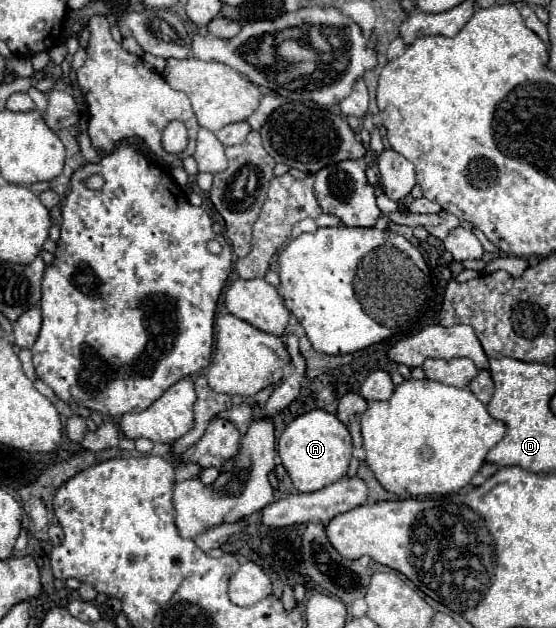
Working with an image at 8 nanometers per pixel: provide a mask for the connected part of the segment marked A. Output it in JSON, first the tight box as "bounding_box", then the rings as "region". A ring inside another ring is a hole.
{"bounding_box":[277,409,353,493],"region":[[[313,409],[297,417],[291,425],[287,425],[277,441],[277,453],[281,457],[281,463],[291,475],[295,489],[301,493],[319,491],[347,475],[351,451],[353,443],[347,427],[337,419],[337,415],[323,409]]]}

